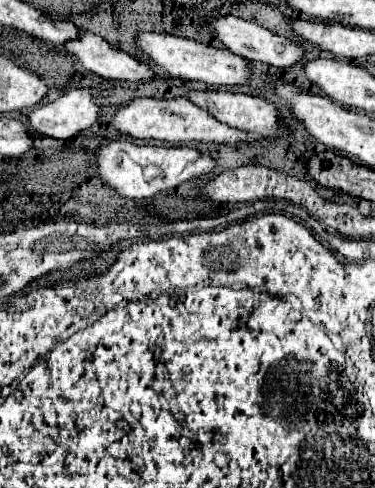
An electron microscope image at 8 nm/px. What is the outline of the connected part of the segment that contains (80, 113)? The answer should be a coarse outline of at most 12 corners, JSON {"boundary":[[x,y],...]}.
{"boundary":[[87,89],[35,107],[29,125],[71,139],[99,121]]}

